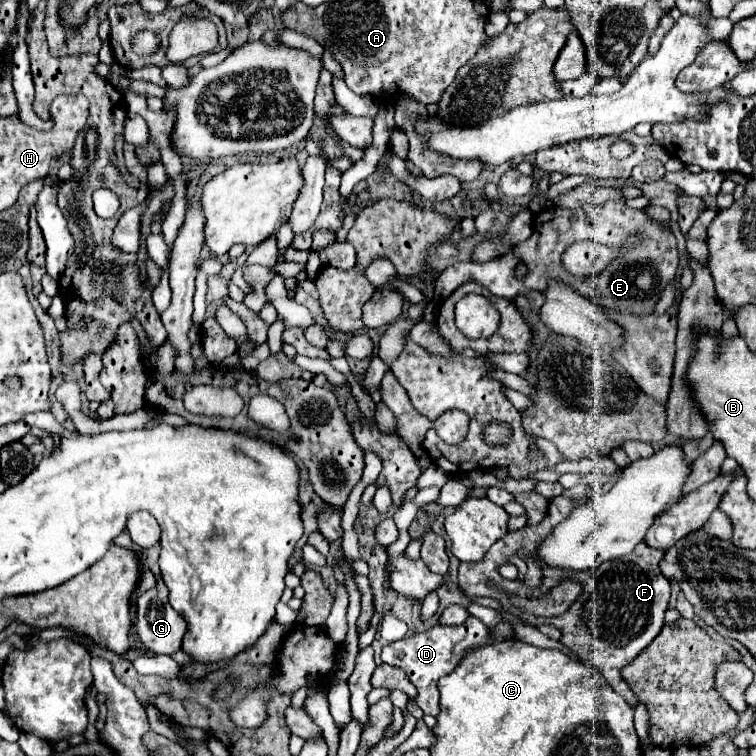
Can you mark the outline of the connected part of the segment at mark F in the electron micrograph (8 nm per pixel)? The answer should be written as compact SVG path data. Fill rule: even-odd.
M640 542L632 554L604 562L596 570L580 572L576 582L582 584L582 594L562 616L536 616L536 624L552 624L562 630L560 642L602 672L610 686L632 706L636 706L636 694L630 692L628 684L620 678L620 668L634 660L664 626L664 612L670 600L670 582L660 572L658 564L662 558L662 550Z

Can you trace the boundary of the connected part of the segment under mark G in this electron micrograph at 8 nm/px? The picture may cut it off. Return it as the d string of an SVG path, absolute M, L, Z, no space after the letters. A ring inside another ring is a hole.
M158 580L154 588L138 598L138 636L156 654L174 654L182 648L186 632L184 618L170 606L168 588Z

